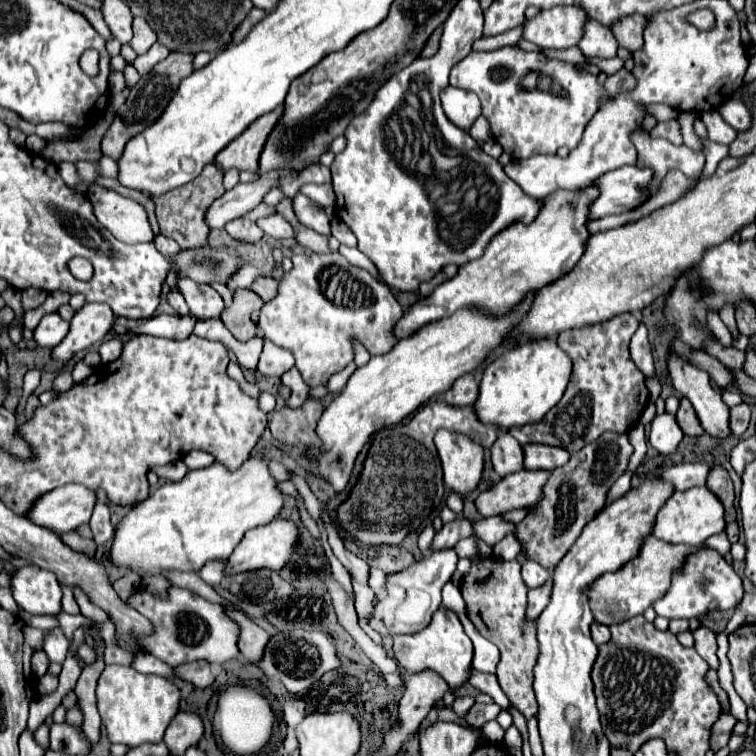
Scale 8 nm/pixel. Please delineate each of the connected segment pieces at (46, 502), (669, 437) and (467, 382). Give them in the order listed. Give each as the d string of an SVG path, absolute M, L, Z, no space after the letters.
M64 484L42 494L32 504L26 518L56 534L66 534L74 532L82 524L88 524L94 502L96 492L80 484Z
M664 412L658 414L652 420L652 428L650 428L650 444L660 452L660 454L670 454L676 450L678 442L682 440L682 432L680 426L676 424L676 416Z
M468 374L452 384L448 392L442 394L442 402L450 406L470 406L478 396L478 378Z

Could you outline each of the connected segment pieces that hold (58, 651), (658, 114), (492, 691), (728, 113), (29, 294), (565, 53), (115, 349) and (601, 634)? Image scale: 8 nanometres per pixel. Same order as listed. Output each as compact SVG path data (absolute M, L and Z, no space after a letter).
M60 628L50 630L50 634L48 634L46 640L44 640L44 652L48 654L50 662L64 664L66 654L68 654L68 640L64 638L64 634L62 634Z
M652 104L652 106L646 106L646 114L654 116L656 120L670 120L674 116L678 116L678 112L666 104Z
M470 668L470 672L472 672L472 676L470 676L468 682L470 682L474 688L478 688L480 692L490 694L500 708L508 708L508 706L510 706L506 694L500 690L498 680L496 680L494 674L486 674L486 672L480 672L480 670L476 670L476 668Z
M728 100L724 106L720 106L718 112L738 132L748 130L748 126L750 126L750 112L744 106L744 102L740 102L740 100Z
M28 288L22 292L22 306L24 310L30 310L30 308L36 308L40 306L44 300L46 300L46 292L40 292L38 288Z
M571 47L564 50L543 49L542 54L550 59L559 59L574 65L587 64L586 57L578 47Z
M112 338L112 340L104 340L102 344L100 344L100 358L102 358L102 364L108 364L108 362L112 362L112 360L116 360L120 354L122 354L122 344L116 340L116 338Z
M592 622L592 640L596 642L596 644L604 644L604 642L608 642L610 640L610 630L608 630L608 626L604 626L604 624L598 624L598 622Z

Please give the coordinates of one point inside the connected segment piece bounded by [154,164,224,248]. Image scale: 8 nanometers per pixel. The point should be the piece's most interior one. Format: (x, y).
(180, 212)

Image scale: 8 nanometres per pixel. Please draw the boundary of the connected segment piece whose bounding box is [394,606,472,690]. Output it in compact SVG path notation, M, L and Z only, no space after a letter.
M442 606L442 608L438 608L432 624L428 624L428 628L424 628L424 632L396 636L394 654L396 654L396 660L400 662L400 666L404 666L410 672L418 672L424 668L436 670L440 676L446 678L446 682L454 690L456 686L460 686L462 682L468 680L468 668L472 662L472 640L466 636L458 614Z

